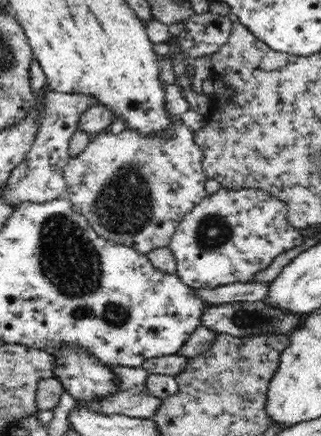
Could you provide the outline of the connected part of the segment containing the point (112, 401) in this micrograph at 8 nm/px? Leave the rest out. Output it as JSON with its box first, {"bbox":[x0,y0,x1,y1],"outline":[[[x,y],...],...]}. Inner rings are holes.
{"bbox":[76,390,162,419],"outline":[[[120,390],[117,394],[110,395],[104,402],[76,403],[78,409],[86,407],[106,415],[124,415],[132,418],[152,419],[160,410],[162,399],[150,394],[131,394],[129,391]]]}

